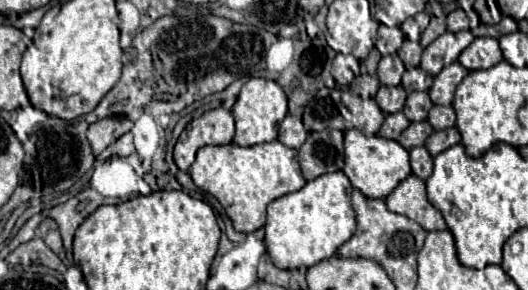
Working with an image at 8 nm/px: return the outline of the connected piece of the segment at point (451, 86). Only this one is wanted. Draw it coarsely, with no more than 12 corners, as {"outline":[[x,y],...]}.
{"outline":[[460,62],[442,68],[430,86],[434,104],[452,104],[468,70]]}

